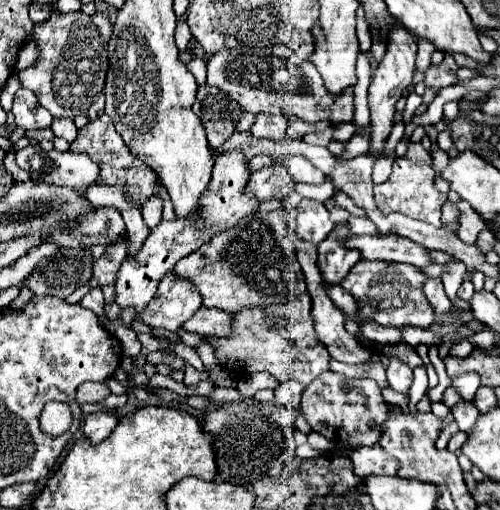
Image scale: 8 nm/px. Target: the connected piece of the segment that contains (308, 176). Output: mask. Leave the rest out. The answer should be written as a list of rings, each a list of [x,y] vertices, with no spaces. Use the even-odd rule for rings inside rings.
[[[287,156],[283,160],[283,164],[287,166],[287,170],[295,178],[295,182],[315,184],[315,186],[325,182],[325,174],[321,170],[317,170],[311,162],[307,162],[307,158],[303,158],[303,156]]]

